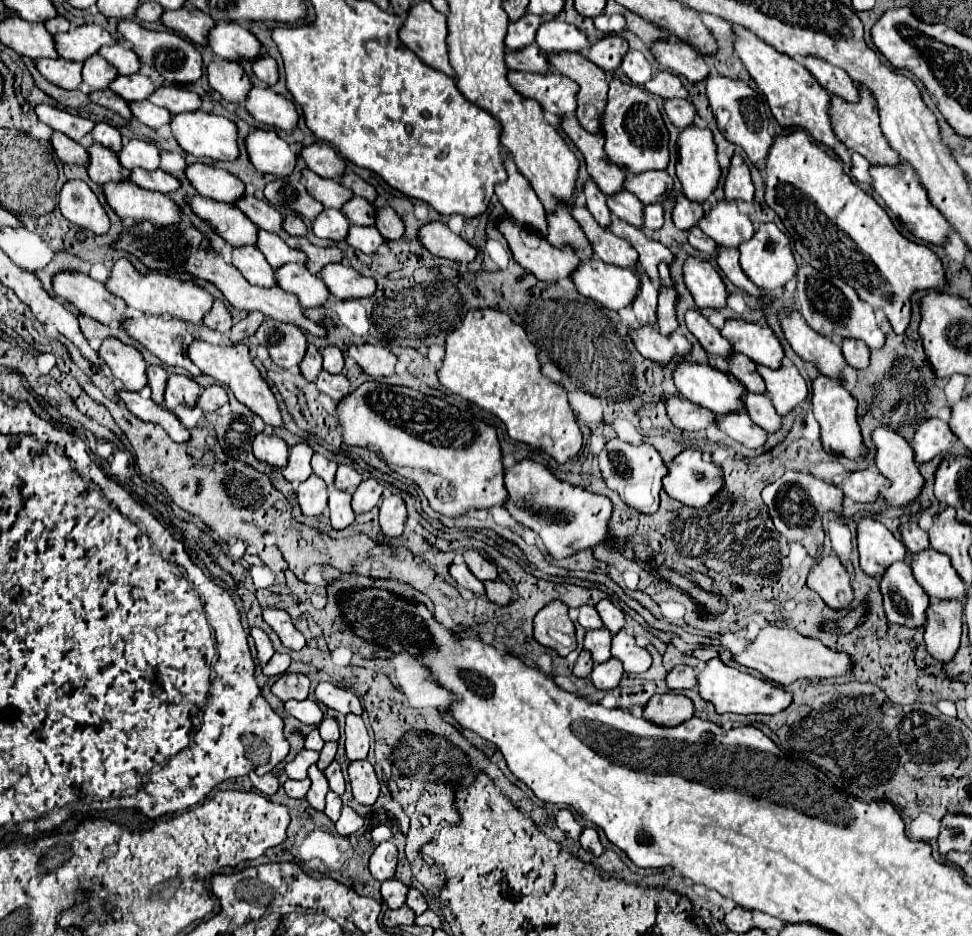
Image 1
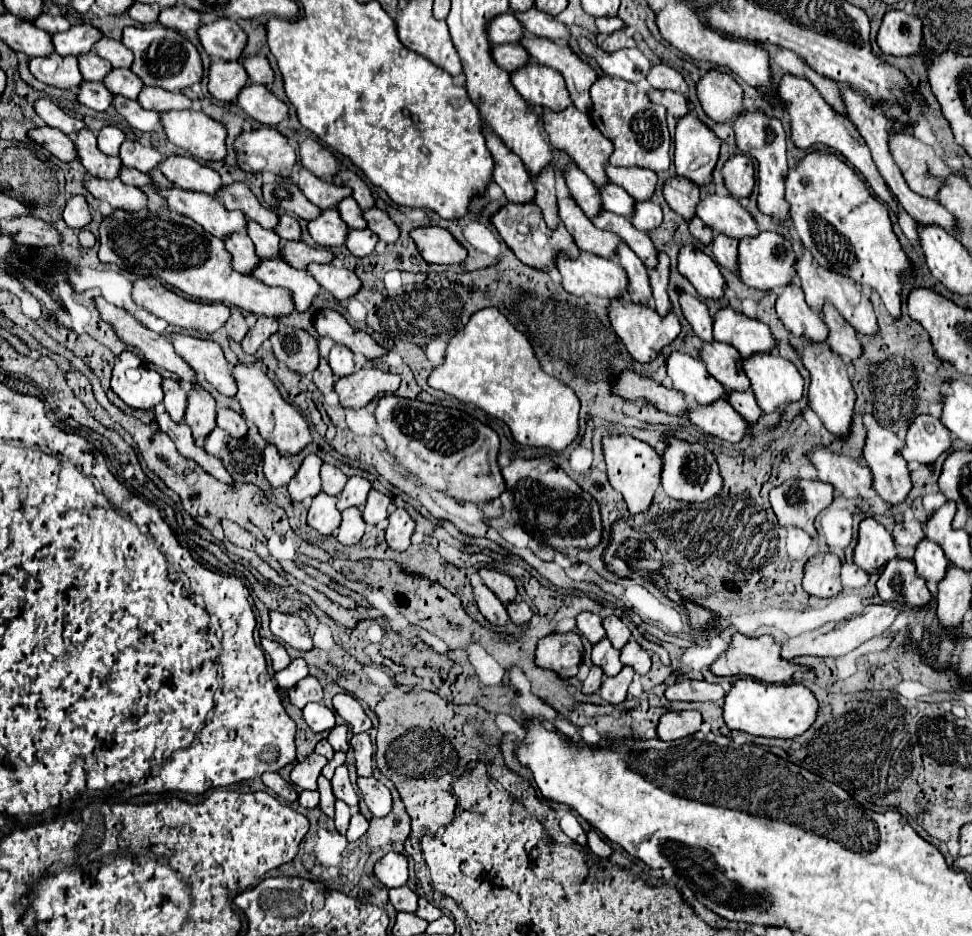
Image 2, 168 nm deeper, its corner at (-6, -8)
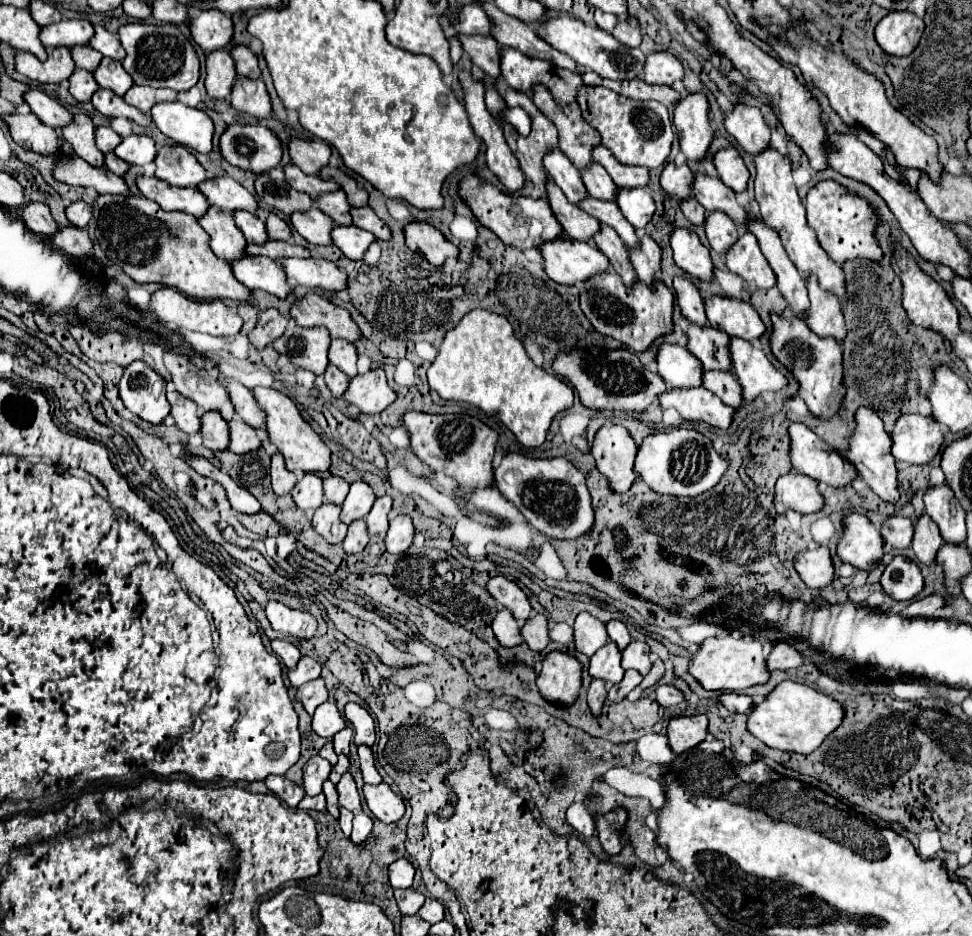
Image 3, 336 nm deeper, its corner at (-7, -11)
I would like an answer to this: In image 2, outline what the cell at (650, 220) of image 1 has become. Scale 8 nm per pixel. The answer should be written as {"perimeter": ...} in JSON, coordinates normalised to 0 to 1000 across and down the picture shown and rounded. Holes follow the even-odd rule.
{"perimeter":[[[664,214],[664,216],[653,216],[651,229],[649,229],[649,239],[657,246],[670,246],[676,244],[680,239],[680,222],[678,218],[674,218],[672,214]]]}

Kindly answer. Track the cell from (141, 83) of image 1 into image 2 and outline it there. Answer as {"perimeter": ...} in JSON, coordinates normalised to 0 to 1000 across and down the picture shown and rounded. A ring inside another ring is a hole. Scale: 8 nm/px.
{"perimeter":[[[116,73],[106,83],[106,90],[114,100],[124,100],[129,105],[139,105],[147,94],[147,88],[143,85],[143,81],[139,81],[133,73]]]}

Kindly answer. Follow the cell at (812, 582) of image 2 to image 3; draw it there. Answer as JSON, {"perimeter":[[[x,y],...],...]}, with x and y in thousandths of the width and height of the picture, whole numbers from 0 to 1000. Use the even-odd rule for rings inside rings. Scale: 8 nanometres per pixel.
{"perimeter":[[[840,584],[840,587],[821,591],[817,606],[823,612],[825,621],[837,631],[854,627],[860,614],[852,584]]]}

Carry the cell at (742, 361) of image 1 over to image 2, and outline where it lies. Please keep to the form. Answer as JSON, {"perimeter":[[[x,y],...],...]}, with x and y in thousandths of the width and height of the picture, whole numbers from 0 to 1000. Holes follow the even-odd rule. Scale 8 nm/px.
{"perimeter":[[[738,363],[723,365],[721,372],[721,385],[727,391],[727,397],[740,406],[748,417],[771,417],[773,408],[769,402],[764,402],[764,393],[760,393],[760,376],[752,372],[750,368],[742,368]]]}

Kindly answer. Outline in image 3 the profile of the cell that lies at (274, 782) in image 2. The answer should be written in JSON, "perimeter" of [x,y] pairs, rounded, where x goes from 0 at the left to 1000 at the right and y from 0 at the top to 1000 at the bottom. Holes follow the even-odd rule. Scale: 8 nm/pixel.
{"perimeter":[[[276,828],[272,832],[274,841],[288,854],[292,856],[296,862],[305,862],[307,856],[313,851],[313,843],[300,834],[296,834],[294,830],[286,830],[286,828]]]}

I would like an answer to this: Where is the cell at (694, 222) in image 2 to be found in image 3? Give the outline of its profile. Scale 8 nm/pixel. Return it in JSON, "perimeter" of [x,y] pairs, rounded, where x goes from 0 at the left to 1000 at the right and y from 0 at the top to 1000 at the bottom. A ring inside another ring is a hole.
{"perimeter":[[[706,213],[702,215],[702,228],[706,230],[706,234],[714,240],[724,240],[724,221],[720,221],[720,217],[716,217],[716,213]]]}

